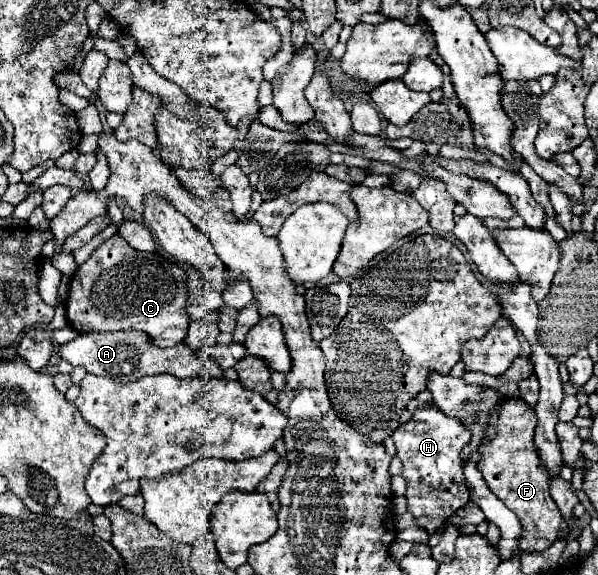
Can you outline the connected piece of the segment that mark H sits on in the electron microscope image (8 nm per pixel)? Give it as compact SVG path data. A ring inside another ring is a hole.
M425 406L415 410L413 418L399 426L391 438L397 446L397 456L403 462L401 476L407 484L405 496L409 512L415 516L417 526L431 536L451 514L469 502L469 490L465 484L459 452L471 440L471 432L461 422L457 422L457 418L445 416L435 406Z

